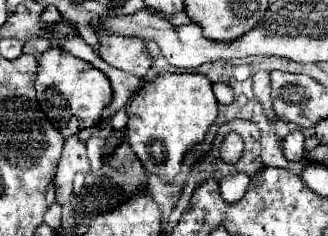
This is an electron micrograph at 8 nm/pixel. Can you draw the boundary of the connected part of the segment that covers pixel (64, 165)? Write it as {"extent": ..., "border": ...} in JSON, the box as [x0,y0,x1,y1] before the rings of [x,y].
{"extent":[56,135,90,203],"border":[[[76,135],[68,137],[64,141],[64,151],[58,163],[58,173],[56,173],[56,201],[66,203],[72,199],[72,185],[74,185],[74,175],[82,171],[90,171],[90,163],[86,157],[86,143],[82,143]]]}

